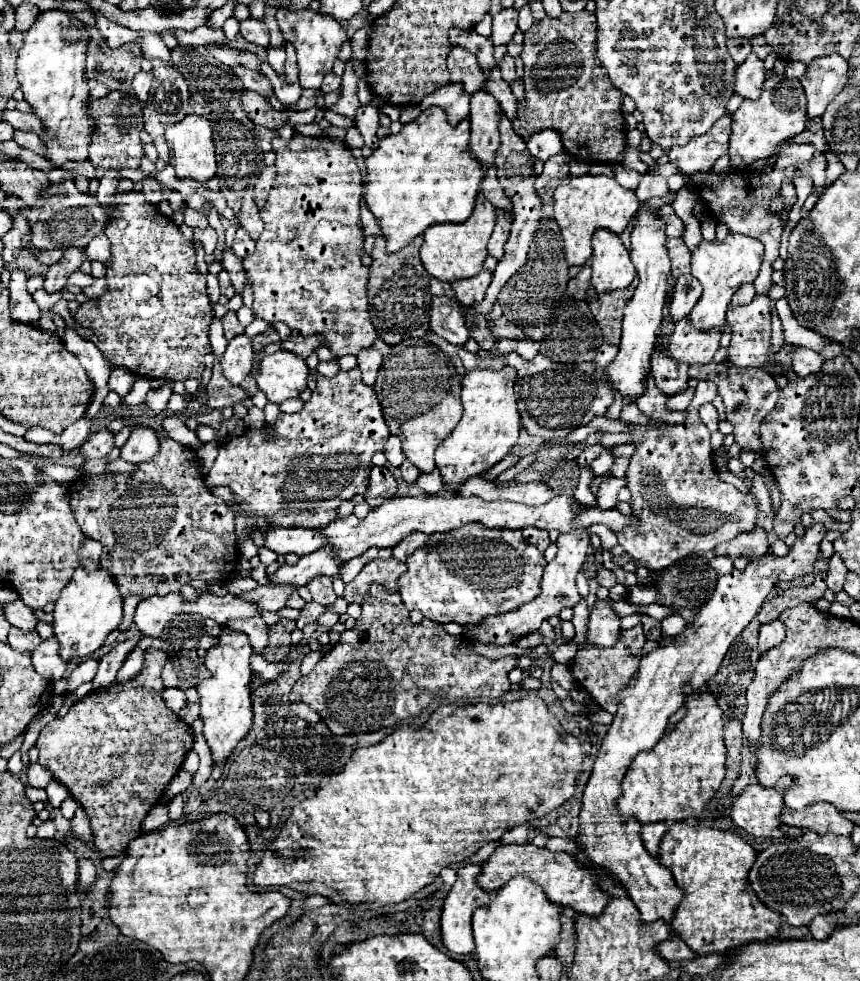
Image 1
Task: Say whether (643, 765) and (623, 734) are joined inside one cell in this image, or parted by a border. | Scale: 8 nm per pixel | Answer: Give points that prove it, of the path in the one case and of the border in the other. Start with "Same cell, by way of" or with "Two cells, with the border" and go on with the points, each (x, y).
Two cells, with the border (621, 798), (622, 782), (629, 765), (631, 765), (631, 761), (634, 761), (634, 758), (640, 752), (654, 749), (659, 739), (665, 733)

